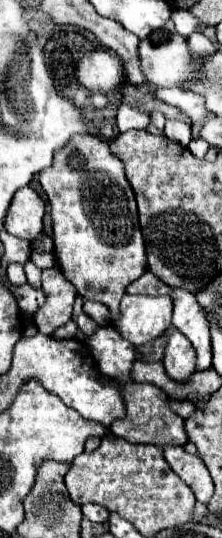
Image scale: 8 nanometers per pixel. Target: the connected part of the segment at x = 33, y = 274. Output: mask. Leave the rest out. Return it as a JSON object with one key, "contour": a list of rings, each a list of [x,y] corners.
{"contour":[[[27,262],[25,264],[25,274],[27,274],[27,282],[33,288],[41,288],[41,270],[33,262]]]}

